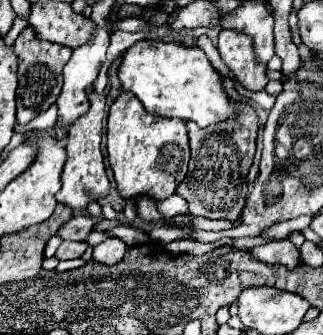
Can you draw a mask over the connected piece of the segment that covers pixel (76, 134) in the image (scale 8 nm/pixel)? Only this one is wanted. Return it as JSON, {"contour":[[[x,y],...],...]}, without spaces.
{"contour":[[[91,93],[89,95],[91,109],[81,115],[73,127],[69,129],[67,137],[67,163],[61,173],[61,191],[55,195],[59,203],[69,205],[73,211],[83,211],[91,201],[99,201],[109,195],[109,179],[105,173],[103,153],[101,153],[101,131],[103,131],[103,117],[105,117],[105,95]]]}

